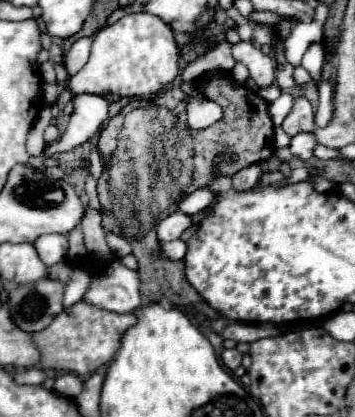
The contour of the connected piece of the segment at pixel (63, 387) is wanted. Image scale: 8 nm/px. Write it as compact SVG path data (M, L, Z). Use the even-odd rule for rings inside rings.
M63 374L59 378L55 378L55 384L53 384L53 392L57 396L63 396L63 398L75 398L83 388L83 380L75 374Z

